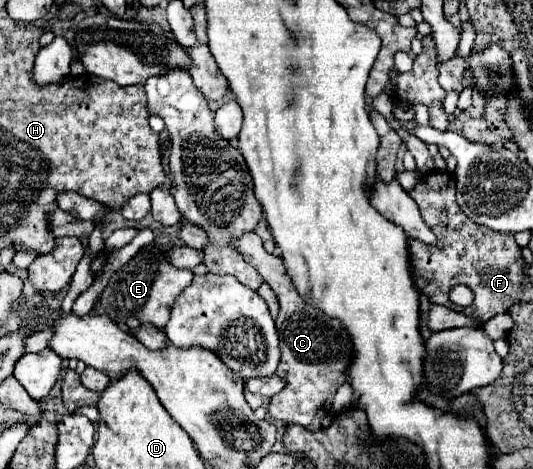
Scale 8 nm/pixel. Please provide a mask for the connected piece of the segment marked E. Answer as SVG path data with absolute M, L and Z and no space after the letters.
M158 232L154 242L146 250L140 250L126 266L122 266L118 272L112 274L110 282L106 284L104 292L100 295L98 306L94 308L94 312L99 315L104 315L104 312L106 312L106 316L112 321L119 322L119 306L124 306L129 316L134 315L142 322L150 322L150 324L156 324L158 328L164 328L168 318L170 318L172 302L178 298L178 294L194 278L192 270L176 268L168 260L168 256L164 252L172 250L172 248L174 248L172 236L166 236L164 232Z

